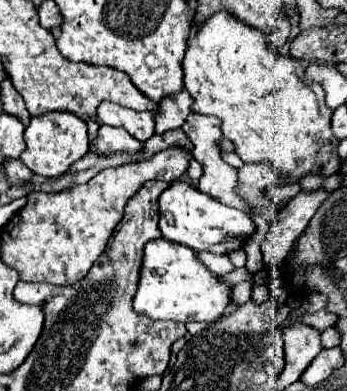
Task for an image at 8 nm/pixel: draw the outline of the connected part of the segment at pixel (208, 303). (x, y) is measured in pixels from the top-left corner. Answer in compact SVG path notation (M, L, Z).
M156 238L144 246L144 258L140 268L138 290L134 294L134 312L152 320L174 320L174 322L214 322L230 304L230 286L218 282L218 276L206 270L188 246Z

